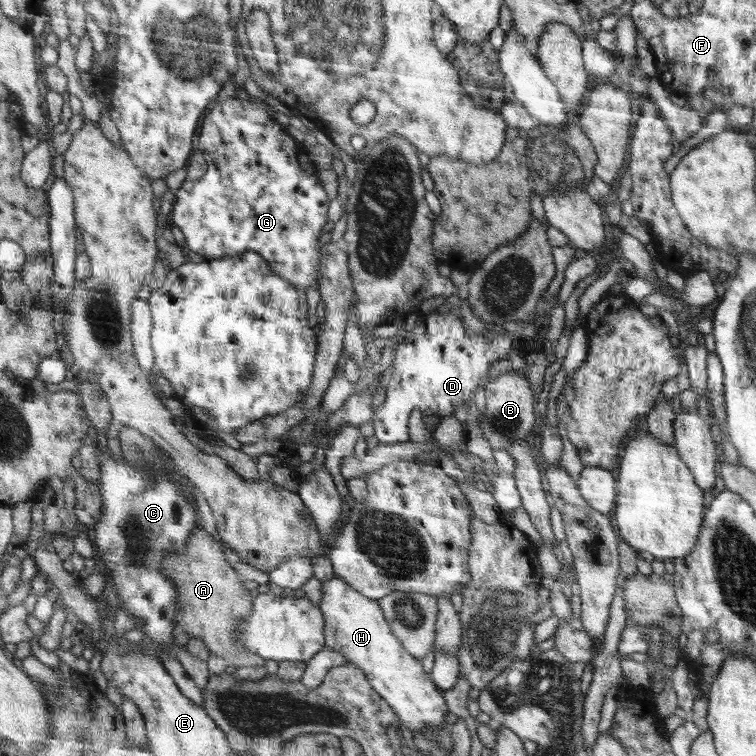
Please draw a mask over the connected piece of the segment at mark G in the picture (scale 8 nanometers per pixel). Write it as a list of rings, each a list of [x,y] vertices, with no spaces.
[[[238,94],[222,101],[216,102],[212,106],[209,113],[205,115],[200,128],[200,137],[197,138],[197,150],[203,154],[204,160],[207,162],[206,172],[198,178],[198,180],[186,179],[181,188],[178,188],[175,193],[173,208],[170,212],[169,223],[178,226],[185,236],[185,244],[188,250],[200,254],[205,259],[216,259],[222,255],[236,255],[238,253],[246,253],[248,251],[259,254],[262,258],[268,261],[268,265],[272,266],[274,273],[280,274],[280,277],[292,281],[298,289],[308,289],[308,287],[318,288],[318,267],[320,267],[320,249],[318,248],[318,236],[322,232],[322,226],[328,222],[326,214],[328,214],[328,196],[322,188],[322,184],[318,182],[316,174],[312,178],[312,172],[304,172],[304,170],[312,170],[306,154],[300,154],[300,146],[288,138],[288,134],[284,132],[282,124],[278,124],[270,114],[268,114],[268,106],[264,104],[262,98],[248,96],[248,100],[240,99]]]

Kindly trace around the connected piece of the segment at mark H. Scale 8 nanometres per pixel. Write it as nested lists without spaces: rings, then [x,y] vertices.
[[[338,575],[322,582],[324,596],[319,603],[326,619],[326,648],[334,650],[356,664],[367,675],[368,682],[380,696],[396,710],[399,725],[403,729],[422,732],[426,728],[442,730],[446,714],[446,702],[435,682],[422,670],[415,655],[404,649],[391,624],[383,614],[378,600],[366,598]]]

